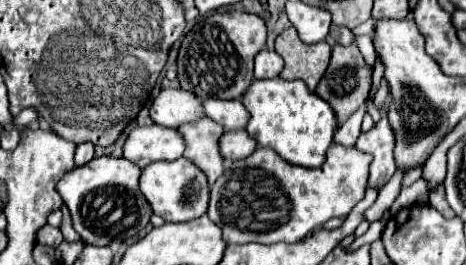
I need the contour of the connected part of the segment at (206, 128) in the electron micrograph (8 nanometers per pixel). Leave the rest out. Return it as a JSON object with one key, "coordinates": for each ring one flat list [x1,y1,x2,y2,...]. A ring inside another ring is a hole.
{"coordinates":[[202,117,194,123,182,125,178,131,186,139,184,157,190,159,208,177,208,185,212,187,220,173,224,173,224,159,220,157,218,149,220,133,224,129,210,117]]}

